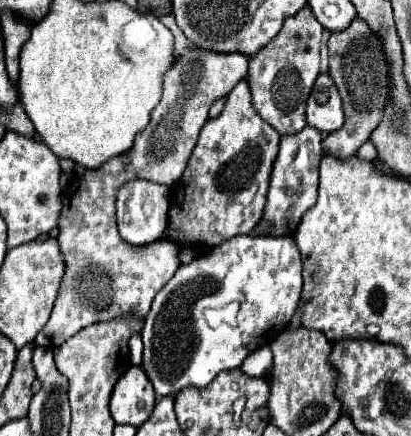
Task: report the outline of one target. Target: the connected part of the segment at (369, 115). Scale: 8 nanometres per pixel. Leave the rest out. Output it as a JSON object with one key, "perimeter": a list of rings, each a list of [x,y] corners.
{"perimeter":[[[357,17],[345,31],[331,33],[329,75],[333,77],[339,89],[339,95],[343,99],[345,125],[339,131],[333,131],[323,139],[323,155],[347,159],[357,153],[357,149],[369,139],[371,131],[377,127],[383,115],[387,93],[389,93],[389,75],[387,75],[387,63],[385,63],[383,49],[363,19]]]}

